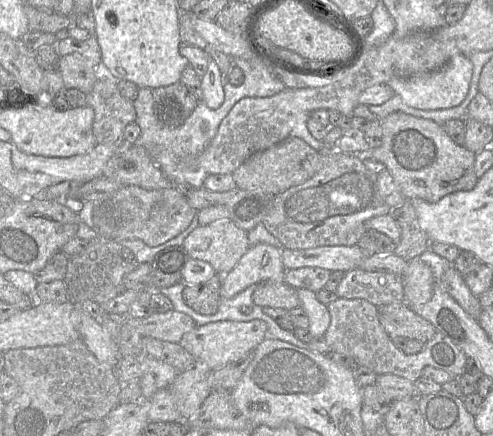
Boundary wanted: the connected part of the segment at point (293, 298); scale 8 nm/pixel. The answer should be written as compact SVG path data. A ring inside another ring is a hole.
M266 280L258 283L252 294L253 302L260 307L290 311L300 306L296 289L285 282Z

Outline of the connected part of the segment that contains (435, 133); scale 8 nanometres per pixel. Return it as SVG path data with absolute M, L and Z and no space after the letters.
M396 111L382 119L381 126L381 145L366 155L384 164L407 200L436 203L447 194L469 191L476 185L475 153L457 145L442 125Z

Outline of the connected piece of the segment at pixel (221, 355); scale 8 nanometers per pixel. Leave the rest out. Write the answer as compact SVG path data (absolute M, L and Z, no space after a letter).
M256 319L249 322L217 321L196 326L183 335L181 344L194 357L195 367L212 371L252 353L267 336L268 328L263 320Z

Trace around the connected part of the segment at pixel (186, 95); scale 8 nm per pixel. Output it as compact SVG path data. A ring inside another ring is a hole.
M181 81L153 89L153 99L158 121L169 128L181 125L199 103Z

